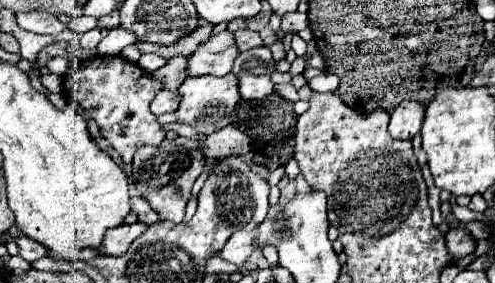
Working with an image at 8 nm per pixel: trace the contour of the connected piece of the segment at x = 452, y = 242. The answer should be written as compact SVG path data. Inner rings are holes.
M449 229L445 235L445 241L447 241L447 249L453 259L461 259L461 257L471 255L475 251L473 239L463 229Z

